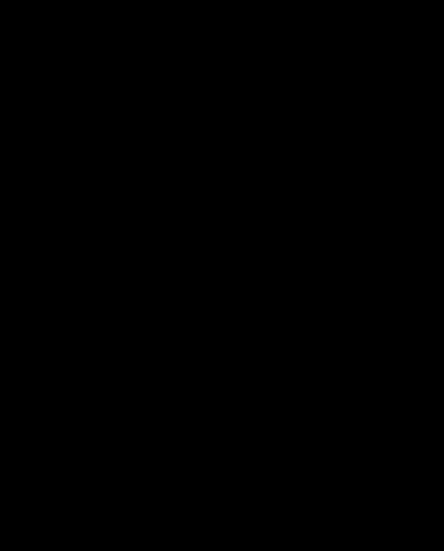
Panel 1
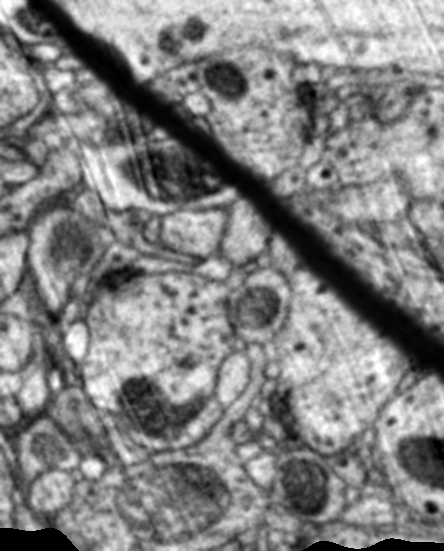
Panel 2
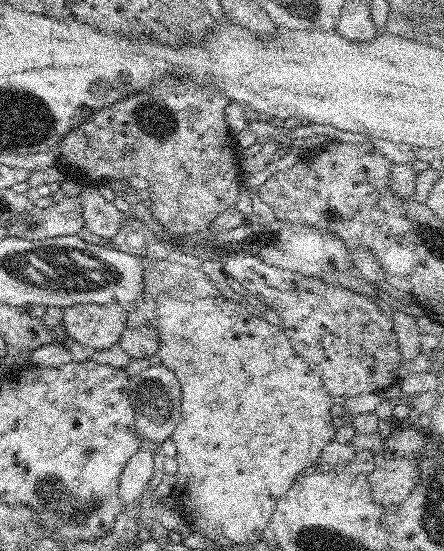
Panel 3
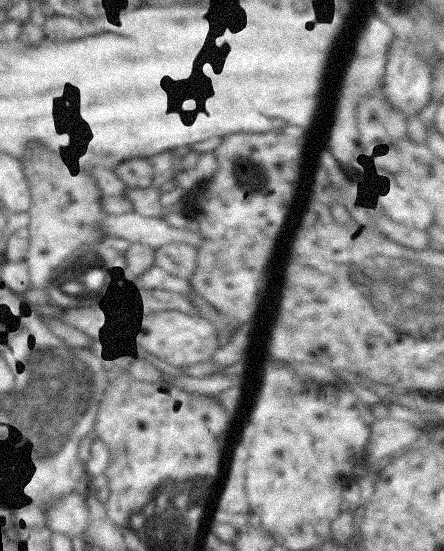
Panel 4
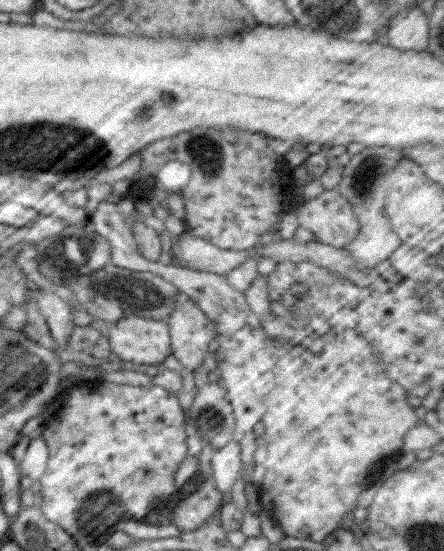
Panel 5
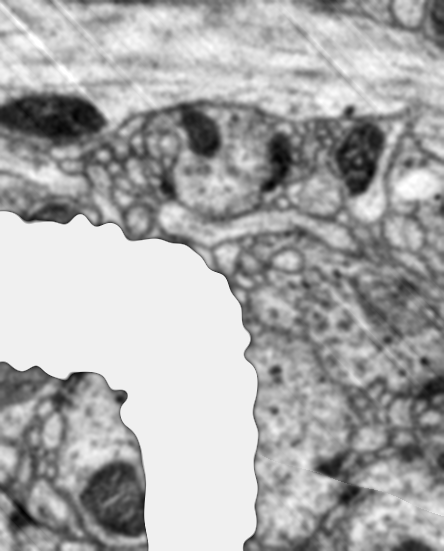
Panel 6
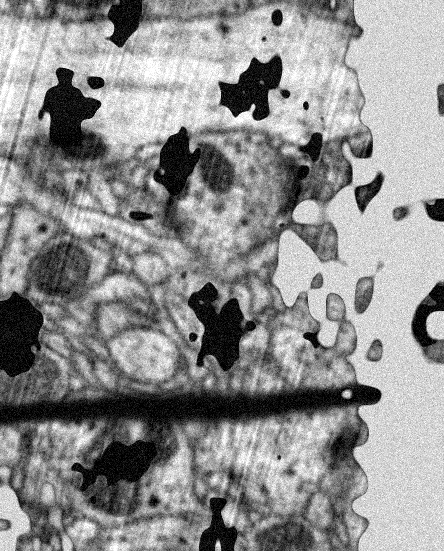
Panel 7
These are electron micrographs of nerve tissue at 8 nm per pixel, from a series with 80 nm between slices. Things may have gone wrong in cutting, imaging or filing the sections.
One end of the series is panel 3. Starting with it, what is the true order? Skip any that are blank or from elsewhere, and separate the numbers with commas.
3, 2, 5, 6, 7, 4

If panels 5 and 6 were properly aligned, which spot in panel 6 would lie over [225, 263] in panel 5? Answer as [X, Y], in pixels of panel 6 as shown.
[217, 235]

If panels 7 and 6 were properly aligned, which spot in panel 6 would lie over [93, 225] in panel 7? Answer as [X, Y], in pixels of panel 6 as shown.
[79, 190]

